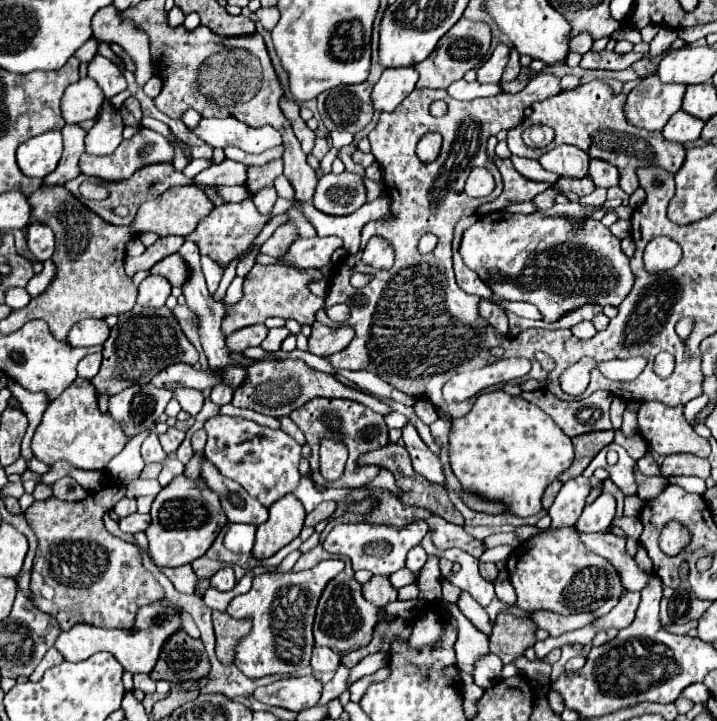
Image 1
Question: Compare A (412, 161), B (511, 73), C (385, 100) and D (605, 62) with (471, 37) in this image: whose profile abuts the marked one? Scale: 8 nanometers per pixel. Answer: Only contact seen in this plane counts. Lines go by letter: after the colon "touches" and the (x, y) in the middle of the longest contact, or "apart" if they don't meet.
A: touches (431, 88)
B: apart
C: touches (418, 76)
D: apart

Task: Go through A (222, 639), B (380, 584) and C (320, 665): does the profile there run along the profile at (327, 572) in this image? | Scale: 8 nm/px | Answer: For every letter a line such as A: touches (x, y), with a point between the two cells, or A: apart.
A: touches (243, 636)
B: apart
C: touches (311, 656)

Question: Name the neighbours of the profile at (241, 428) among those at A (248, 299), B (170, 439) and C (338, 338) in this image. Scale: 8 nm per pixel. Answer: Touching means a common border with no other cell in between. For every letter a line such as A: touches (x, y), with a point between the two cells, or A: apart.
A: apart
B: apart
C: apart

